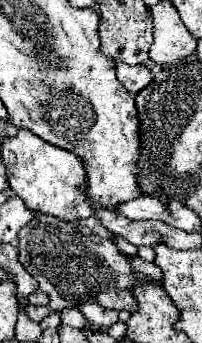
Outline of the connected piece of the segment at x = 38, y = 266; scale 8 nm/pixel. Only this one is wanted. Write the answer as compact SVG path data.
M51 216L51 224L33 220L19 230L19 262L39 282L39 290L49 294L49 306L29 312L29 318L41 322L55 310L79 306L95 296L103 288L131 288L143 278L161 282L163 274L153 262L145 262L139 256L121 254L109 238L89 238L79 232L73 222Z

